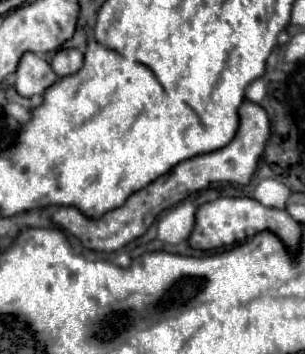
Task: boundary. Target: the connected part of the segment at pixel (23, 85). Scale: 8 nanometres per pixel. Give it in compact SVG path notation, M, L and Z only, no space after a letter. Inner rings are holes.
M24 53L18 69L16 69L16 91L22 97L42 95L52 83L58 81L58 75L52 71L52 67L36 53Z

